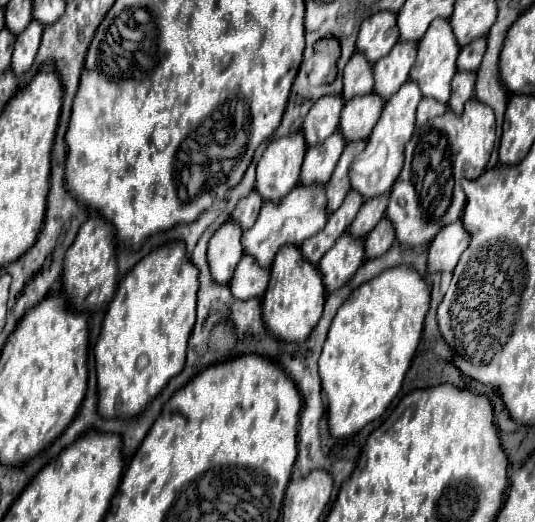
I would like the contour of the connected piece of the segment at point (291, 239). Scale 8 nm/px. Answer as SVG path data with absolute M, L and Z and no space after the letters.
M313 183L309 187L297 185L289 195L285 195L279 203L267 201L261 207L261 213L255 221L255 225L247 231L243 231L243 249L245 253L253 255L261 267L271 267L275 253L281 245L299 245L309 239L313 233L319 233L327 223L325 213L325 187L319 183Z

